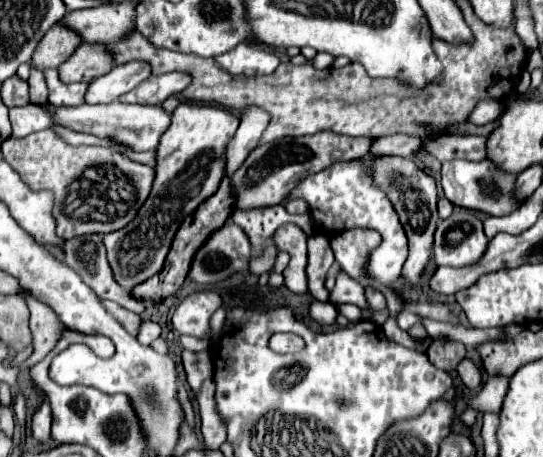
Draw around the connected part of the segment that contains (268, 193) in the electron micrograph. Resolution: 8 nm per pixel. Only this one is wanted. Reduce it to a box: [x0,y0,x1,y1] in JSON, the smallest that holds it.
[230,131,340,207]

